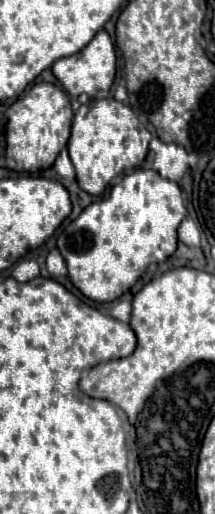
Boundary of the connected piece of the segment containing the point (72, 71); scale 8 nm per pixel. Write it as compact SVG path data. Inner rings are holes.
M104 29L98 31L96 37L80 53L58 59L52 65L52 73L56 75L63 90L72 97L78 97L82 93L86 93L88 97L94 97L98 91L108 91L116 75L116 51L114 51L110 35Z

